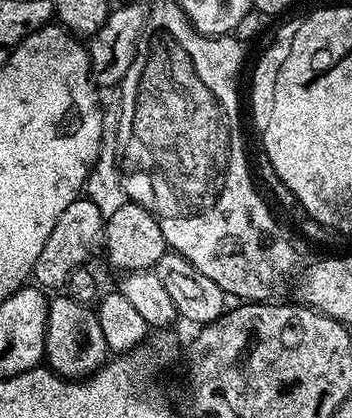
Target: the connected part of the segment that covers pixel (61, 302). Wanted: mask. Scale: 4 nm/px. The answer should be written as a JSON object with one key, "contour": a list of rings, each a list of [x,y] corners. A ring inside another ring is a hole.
{"contour":[[[68,296],[49,298],[49,319],[45,333],[44,361],[48,369],[70,380],[84,380],[110,361],[111,352],[99,328],[96,309]]]}

